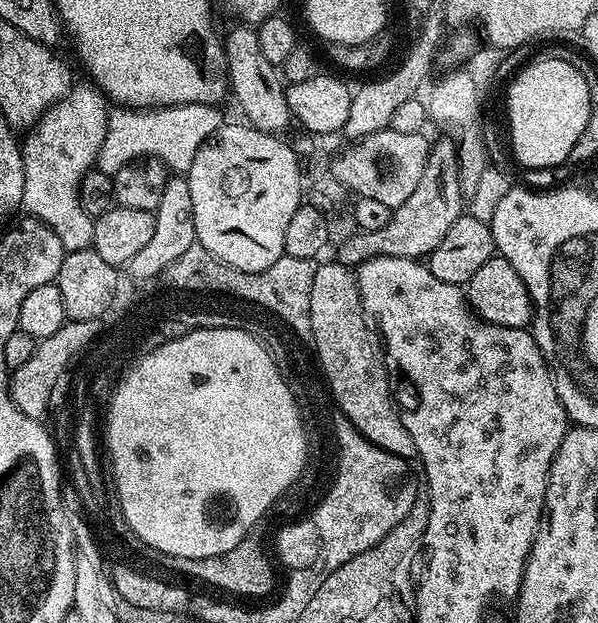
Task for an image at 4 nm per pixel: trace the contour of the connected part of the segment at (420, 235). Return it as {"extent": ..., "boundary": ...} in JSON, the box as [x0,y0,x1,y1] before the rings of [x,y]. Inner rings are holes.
{"extent":[336,138,463,269],"boundary":[[[444,138],[432,144],[427,169],[423,169],[423,177],[415,193],[411,193],[411,197],[407,197],[403,205],[393,208],[393,215],[387,225],[383,225],[383,229],[354,230],[353,235],[347,236],[337,247],[336,262],[356,269],[375,257],[407,257],[421,261],[433,252],[439,241],[443,241],[447,229],[451,229],[451,225],[455,225],[455,221],[463,213],[461,165],[457,145],[452,138]]]}

